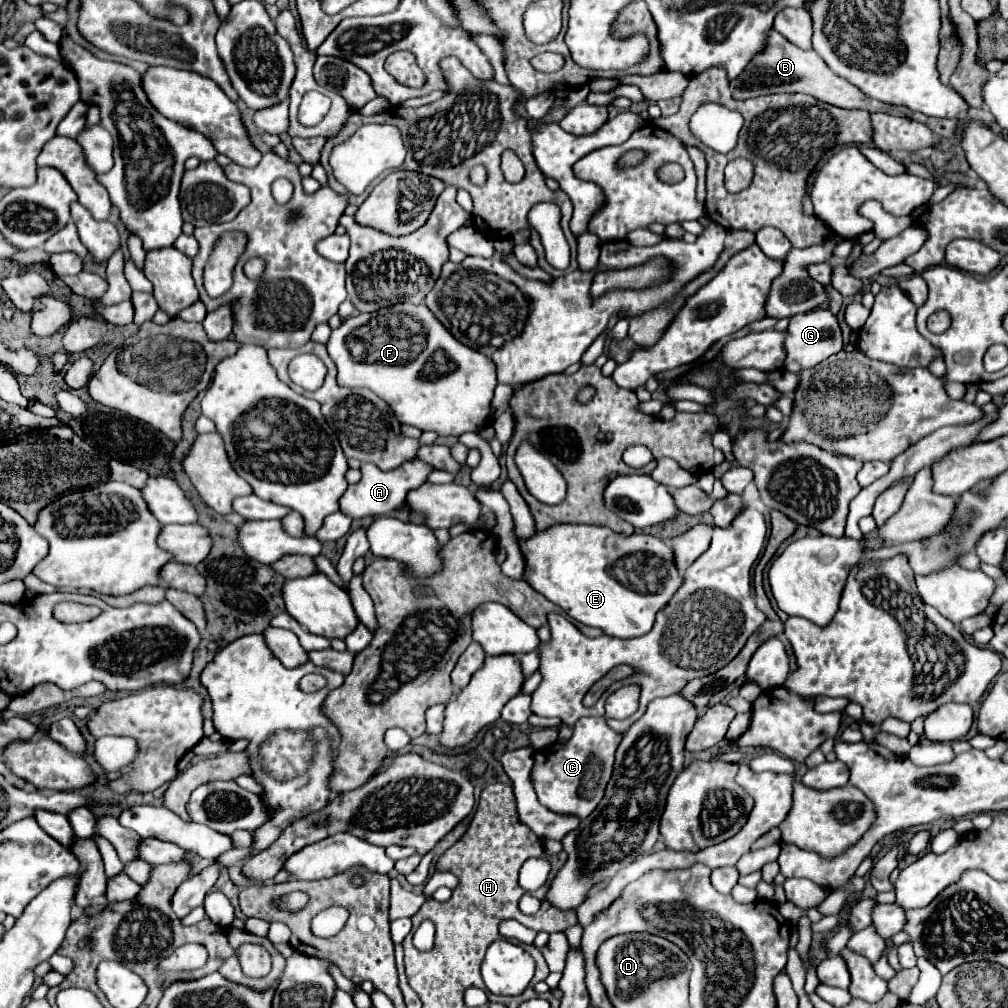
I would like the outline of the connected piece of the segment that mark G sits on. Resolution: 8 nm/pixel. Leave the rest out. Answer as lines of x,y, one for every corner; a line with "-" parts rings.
815,309
815,311
791,317
791,323
789,323
787,331
789,331
789,339
785,341
787,359
783,363
783,369
793,371
793,373
799,373
801,369
815,367
817,363
821,363
829,355
833,355
833,353
843,349
839,323
837,323
835,315
829,309

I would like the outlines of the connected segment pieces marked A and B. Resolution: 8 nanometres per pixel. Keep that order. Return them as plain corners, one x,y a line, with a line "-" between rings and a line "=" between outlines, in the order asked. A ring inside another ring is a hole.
413,459
409,463
403,463
399,469
393,471
379,471
373,463
361,463
361,481
355,485
349,485
347,491
339,499
339,511
351,519
365,519
365,517
379,517
391,513
397,505
401,505
407,497
407,491
413,491
415,487
423,485
427,475
431,473
431,467
419,459
=
771,29
771,33
767,33
765,51
759,53
755,59
751,59
751,63
747,65
743,75
739,75
739,79
731,81
731,91
733,91
735,99
757,97
763,93
805,93
805,95
817,97
819,101
827,101
827,103
833,103
843,109
865,109
869,113
883,111
883,113
891,113
891,115
919,119
911,109
881,103
881,101
875,101
875,99
863,95
863,91
859,91
853,83
835,75
815,51
803,51
803,49
791,45
775,29

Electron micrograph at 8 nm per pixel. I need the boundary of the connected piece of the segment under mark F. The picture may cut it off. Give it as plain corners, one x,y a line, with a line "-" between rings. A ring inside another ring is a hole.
401,303
377,313
349,317
335,329
327,341
329,357
337,365
337,383
341,387
365,387
379,395
403,425
421,431
435,431
439,437
481,431
489,421
489,405
497,385
495,365
485,355
459,343
425,305

